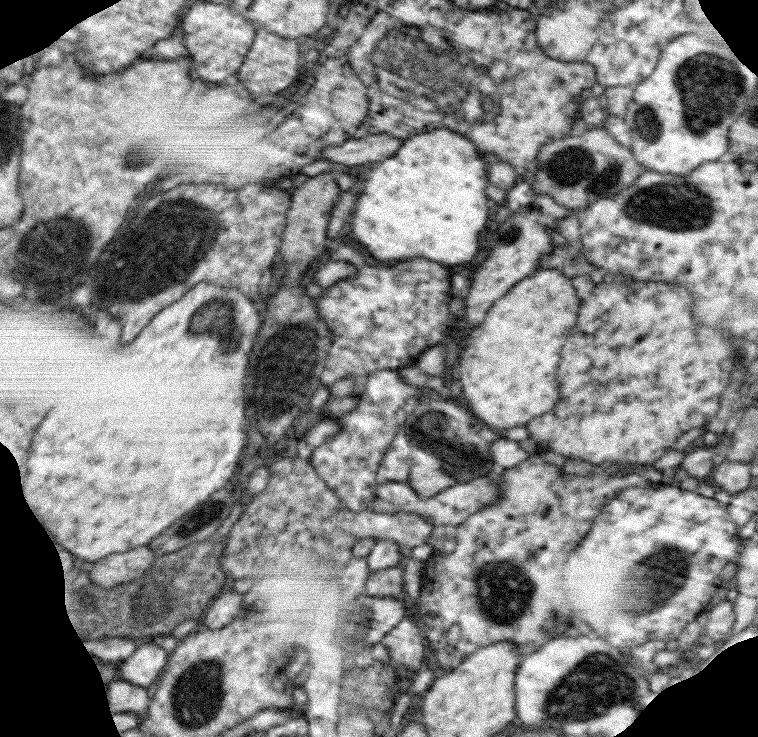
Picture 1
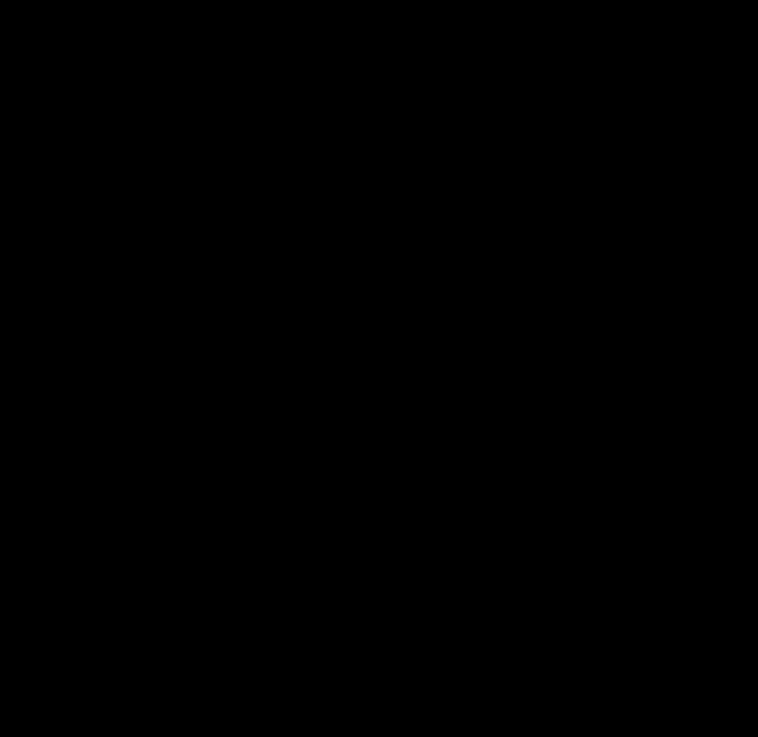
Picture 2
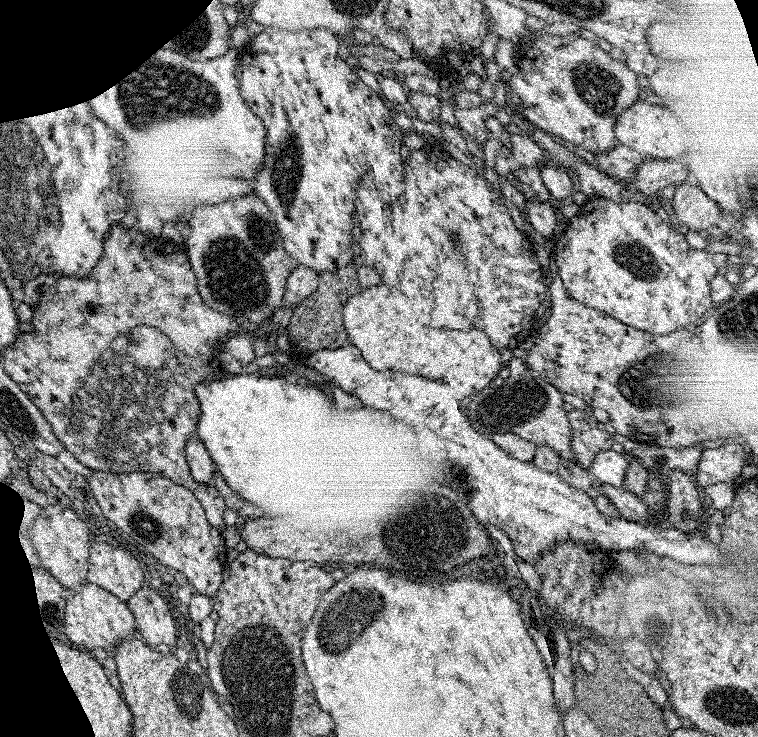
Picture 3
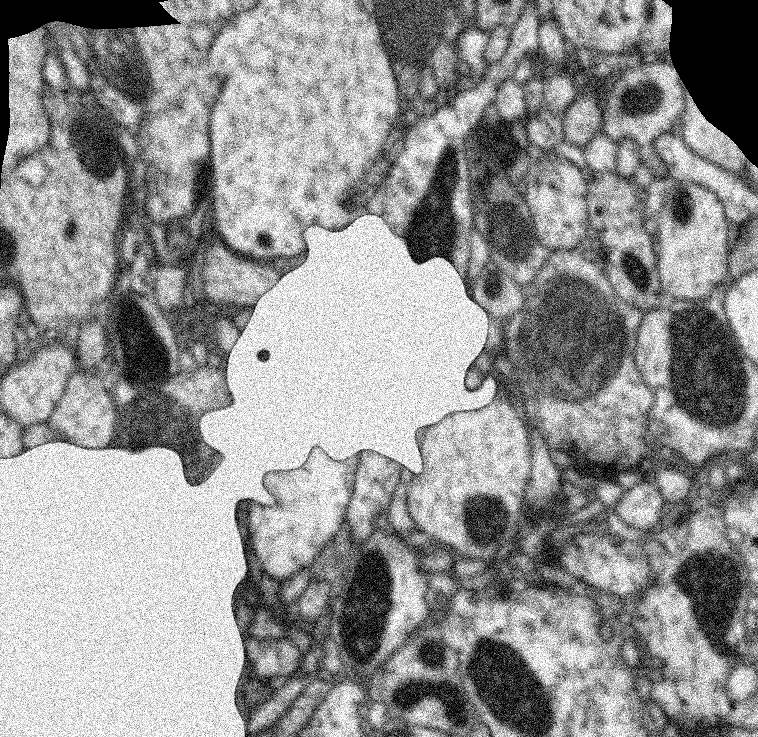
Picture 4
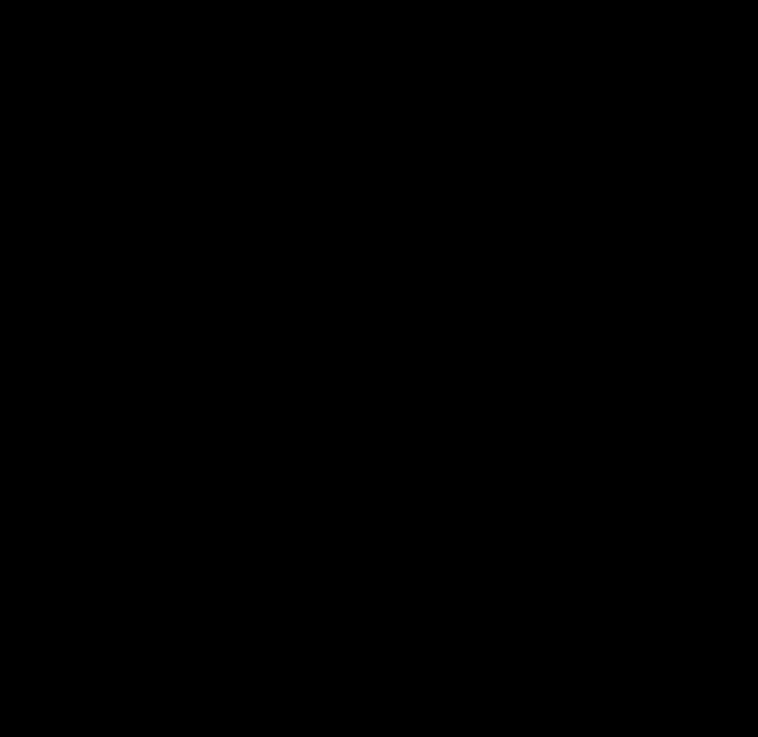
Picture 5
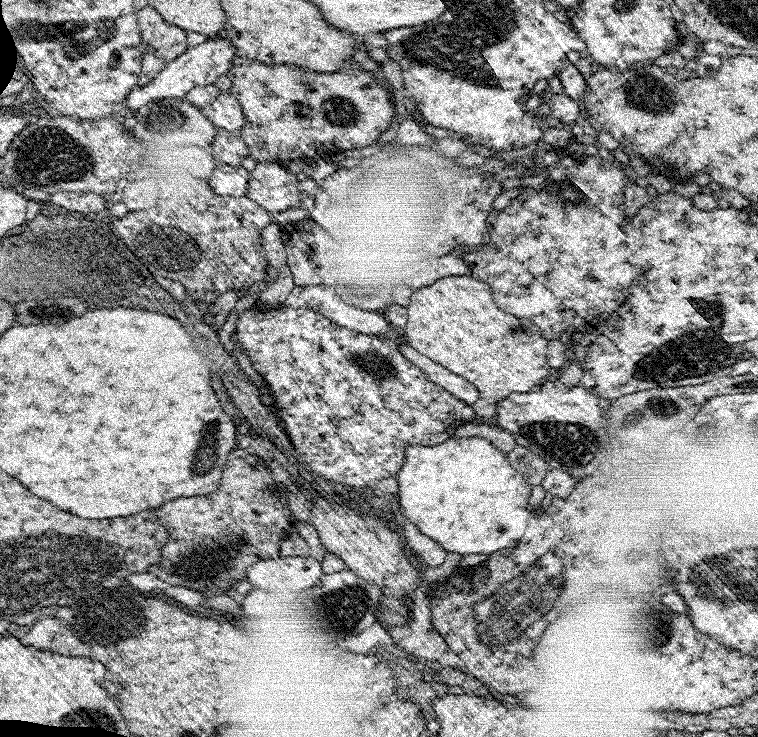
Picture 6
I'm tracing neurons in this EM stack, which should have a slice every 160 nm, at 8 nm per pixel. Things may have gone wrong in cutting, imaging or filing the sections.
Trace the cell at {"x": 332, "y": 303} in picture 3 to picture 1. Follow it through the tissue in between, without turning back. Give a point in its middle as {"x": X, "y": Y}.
{"x": 570, "y": 260}

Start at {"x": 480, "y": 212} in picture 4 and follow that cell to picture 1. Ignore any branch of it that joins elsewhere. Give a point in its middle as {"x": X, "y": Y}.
{"x": 395, "y": 465}

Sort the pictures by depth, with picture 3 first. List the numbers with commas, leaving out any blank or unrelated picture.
3, 1, 6, 4

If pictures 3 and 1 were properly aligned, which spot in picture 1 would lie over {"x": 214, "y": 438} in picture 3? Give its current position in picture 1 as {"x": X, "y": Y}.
{"x": 415, "y": 161}

